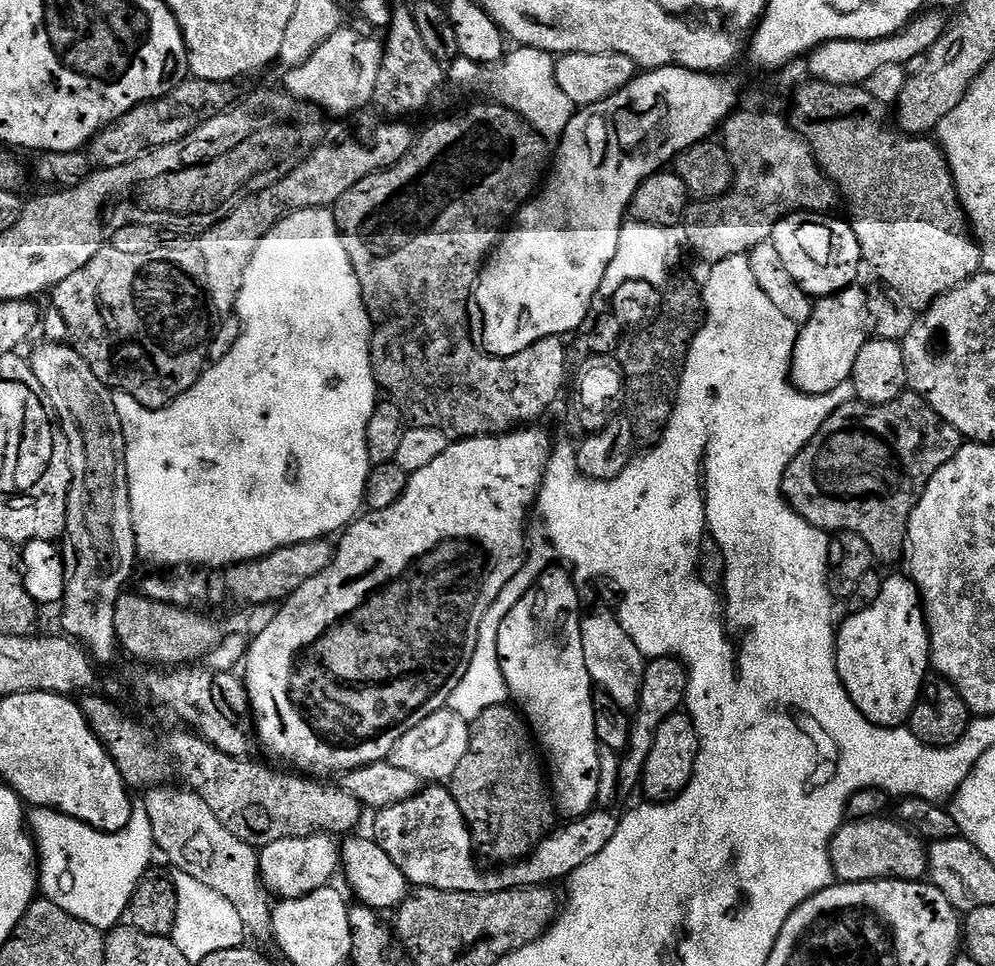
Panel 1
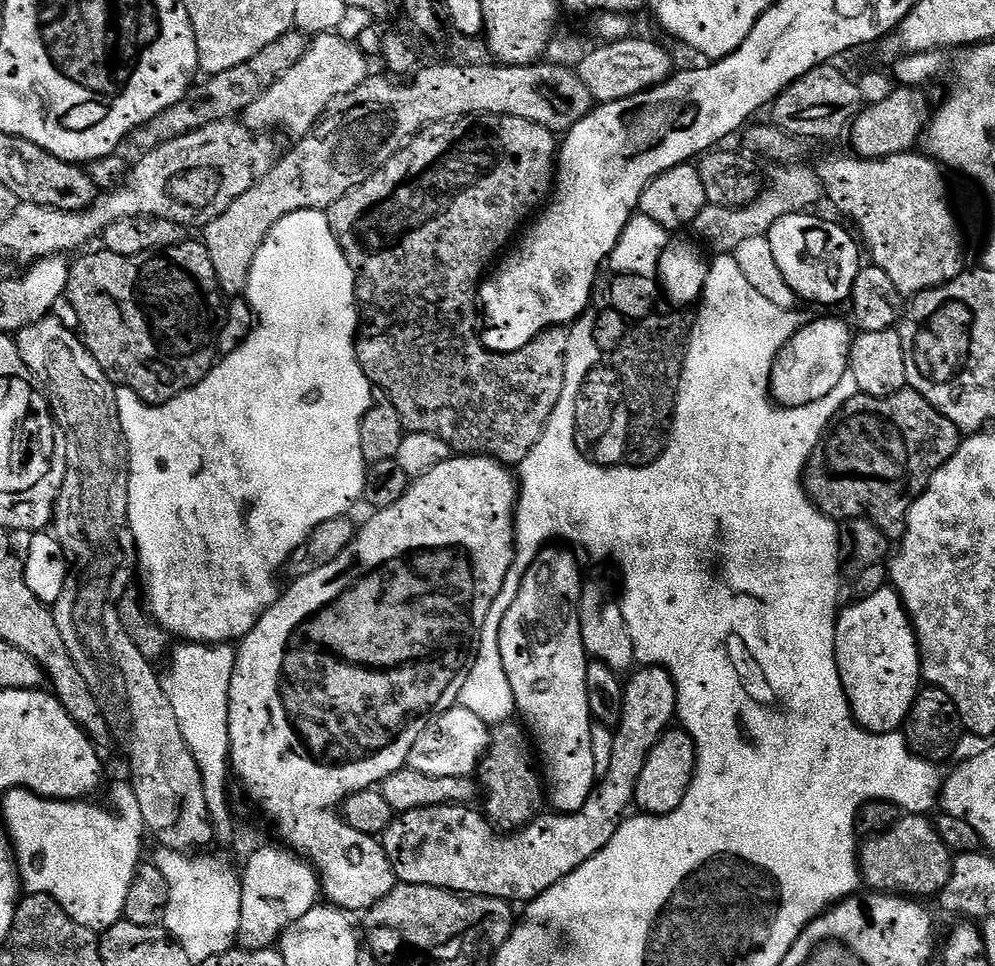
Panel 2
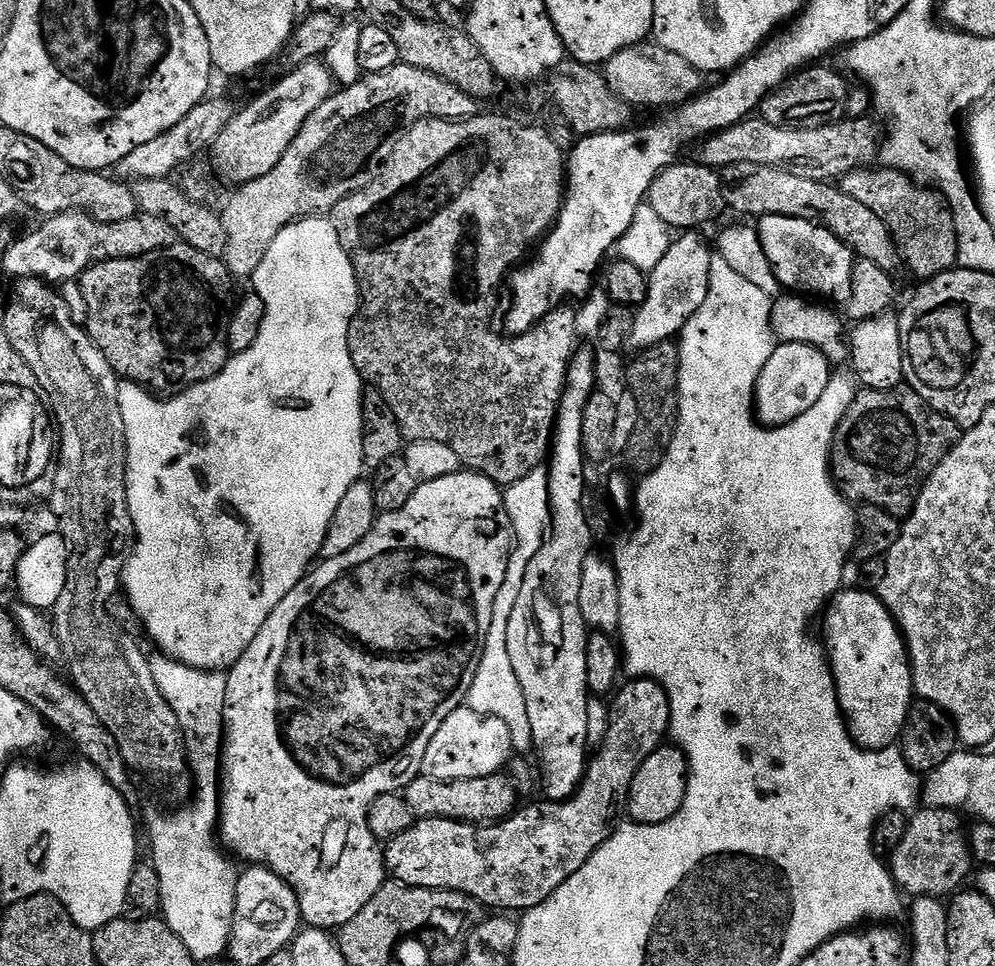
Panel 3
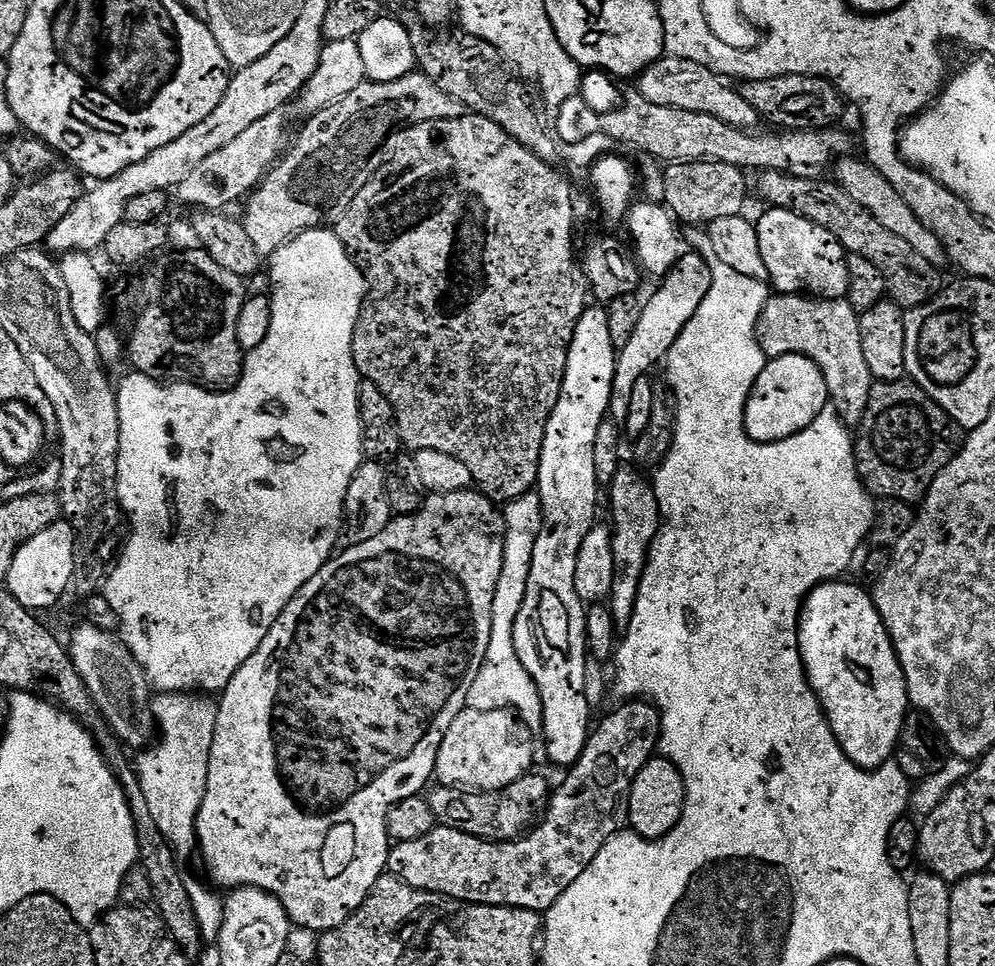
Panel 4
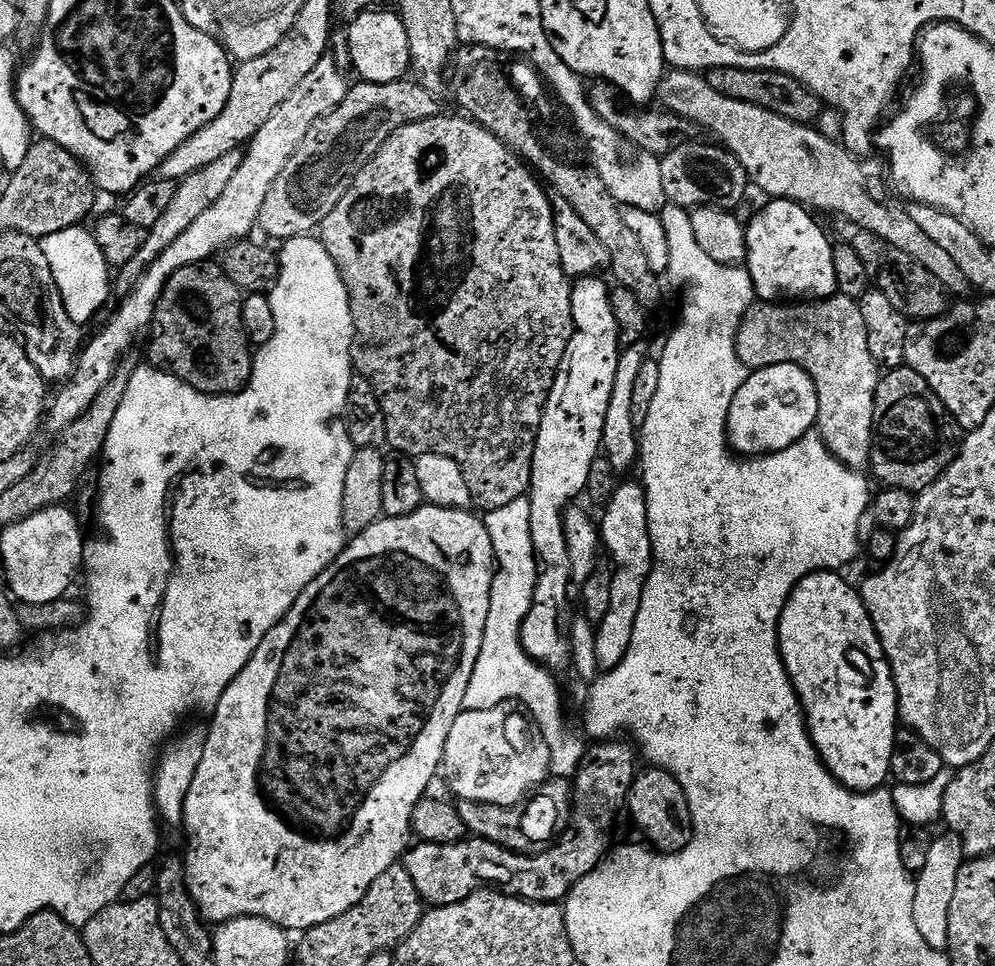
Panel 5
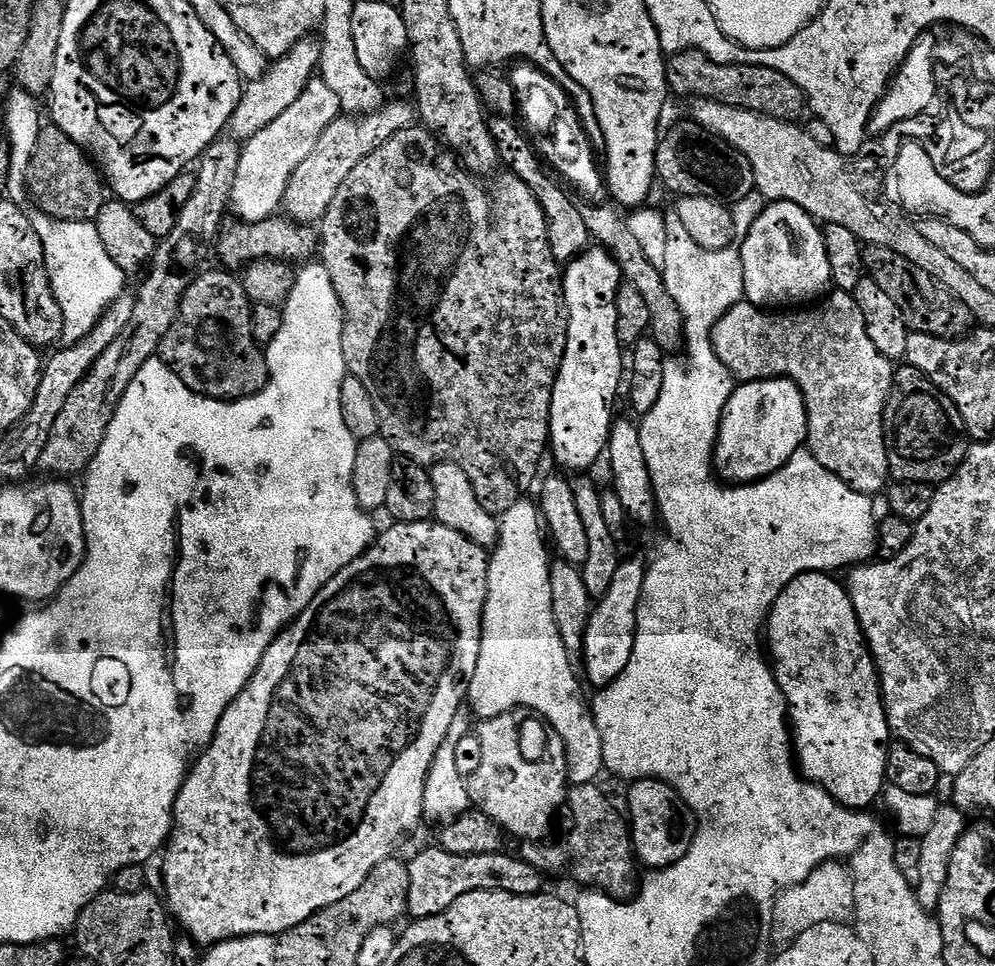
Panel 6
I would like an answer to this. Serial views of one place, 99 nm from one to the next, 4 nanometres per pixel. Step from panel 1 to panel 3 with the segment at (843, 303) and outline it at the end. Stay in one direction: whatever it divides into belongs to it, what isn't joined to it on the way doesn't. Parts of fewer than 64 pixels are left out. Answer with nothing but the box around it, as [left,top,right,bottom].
[754,343,833,428]

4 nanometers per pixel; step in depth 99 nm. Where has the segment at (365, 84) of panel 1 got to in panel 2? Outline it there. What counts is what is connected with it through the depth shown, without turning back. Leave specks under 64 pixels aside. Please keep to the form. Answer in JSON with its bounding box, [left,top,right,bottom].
[242,33,370,139]

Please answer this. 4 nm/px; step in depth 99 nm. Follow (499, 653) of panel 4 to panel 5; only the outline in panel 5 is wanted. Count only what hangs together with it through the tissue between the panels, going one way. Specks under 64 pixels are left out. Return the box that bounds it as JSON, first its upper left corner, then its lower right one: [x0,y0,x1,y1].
[464,498,586,777]

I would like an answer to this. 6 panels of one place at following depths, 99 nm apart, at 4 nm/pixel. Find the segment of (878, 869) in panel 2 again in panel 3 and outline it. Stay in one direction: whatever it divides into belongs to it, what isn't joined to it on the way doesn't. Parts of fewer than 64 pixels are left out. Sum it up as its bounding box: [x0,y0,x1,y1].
[890,807,974,898]

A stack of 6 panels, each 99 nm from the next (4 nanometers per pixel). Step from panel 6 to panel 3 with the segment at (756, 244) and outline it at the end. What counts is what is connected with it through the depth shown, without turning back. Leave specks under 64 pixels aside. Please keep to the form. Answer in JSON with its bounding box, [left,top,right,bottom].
[758,216,854,301]

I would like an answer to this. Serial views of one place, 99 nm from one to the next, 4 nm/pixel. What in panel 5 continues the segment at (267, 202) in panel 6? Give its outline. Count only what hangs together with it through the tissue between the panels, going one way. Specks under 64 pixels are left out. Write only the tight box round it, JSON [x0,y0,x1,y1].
[44,54,350,438]

